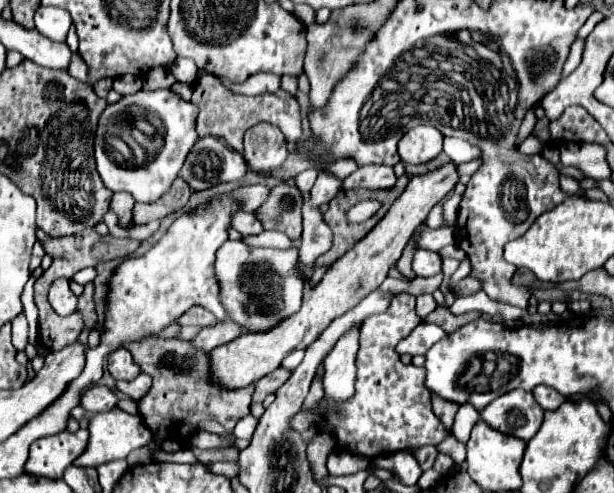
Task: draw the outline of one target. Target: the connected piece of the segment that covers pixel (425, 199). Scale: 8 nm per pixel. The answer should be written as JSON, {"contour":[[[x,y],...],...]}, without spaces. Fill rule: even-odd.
{"contour":[[[448,163],[432,173],[412,177],[404,193],[392,203],[392,207],[382,217],[382,221],[376,223],[376,227],[362,241],[358,241],[348,253],[344,253],[332,267],[328,267],[328,271],[324,273],[318,285],[314,285],[304,293],[304,301],[298,313],[286,317],[284,321],[280,321],[280,325],[268,331],[244,333],[234,341],[212,349],[210,351],[212,377],[220,385],[230,389],[246,387],[250,383],[256,383],[260,377],[272,373],[274,369],[278,369],[288,353],[312,345],[312,341],[316,341],[316,337],[320,337],[320,333],[336,317],[352,309],[360,299],[364,299],[364,295],[372,293],[372,289],[380,287],[380,283],[388,277],[390,267],[394,267],[396,261],[400,259],[414,229],[428,217],[430,209],[438,201],[442,201],[448,195],[448,191],[454,189],[456,183],[458,183],[458,171],[454,163]]]}

